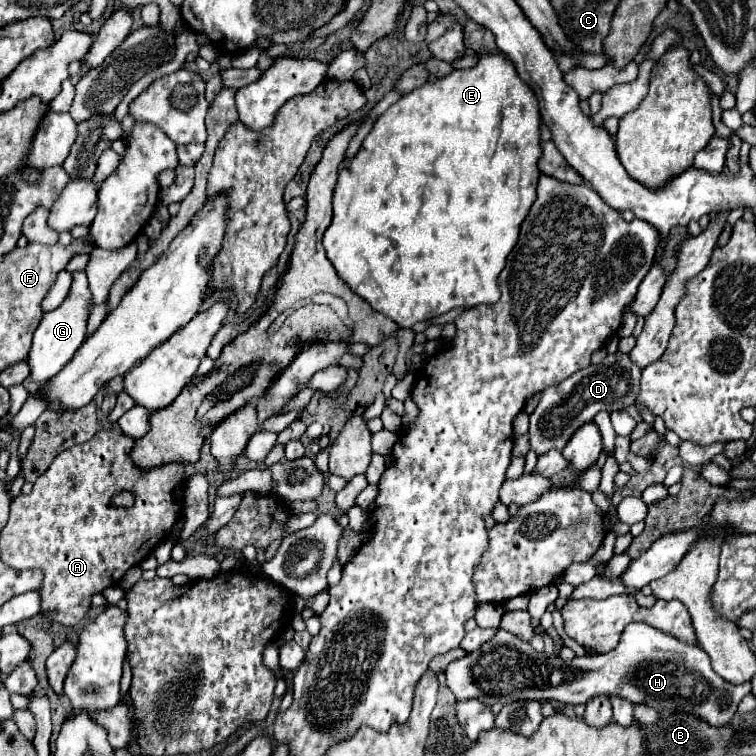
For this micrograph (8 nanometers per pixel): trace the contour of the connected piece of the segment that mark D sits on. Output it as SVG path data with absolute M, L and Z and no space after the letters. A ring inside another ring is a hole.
M615 352L615 354L607 354L601 364L597 364L597 366L591 364L591 366L579 370L577 374L569 376L569 378L567 378L565 382L561 382L559 386L547 388L547 390L543 392L541 402L537 404L537 408L535 408L533 414L529 416L529 446L531 446L531 450L533 450L537 456L541 456L541 454L545 454L545 452L549 452L549 450L553 450L553 448L555 448L555 450L563 450L565 444L567 444L567 440L571 438L571 434L573 434L581 424L593 420L593 416L595 416L597 412L601 412L601 410L607 410L607 412L625 410L627 406L631 406L631 404L635 402L635 398L637 398L637 394L639 394L639 378L641 378L641 368L631 362L629 354L619 354L619 352ZM553 392L561 394L561 404L559 404L559 406L557 406L557 402L555 402Z

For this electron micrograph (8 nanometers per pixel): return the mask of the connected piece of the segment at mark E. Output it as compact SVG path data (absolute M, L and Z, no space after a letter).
M503 54L481 56L475 68L453 70L449 76L435 80L433 84L427 82L421 88L415 88L411 94L403 96L399 102L395 102L385 114L381 114L375 120L371 132L361 144L361 150L353 158L351 168L339 172L339 182L335 186L335 196L333 196L333 222L323 236L327 258L335 266L339 278L343 278L343 282L357 296L361 296L375 312L381 312L383 316L395 320L403 328L411 328L421 320L437 318L453 308L473 308L477 304L497 302L501 296L497 286L497 276L503 270L507 254L517 242L519 226L535 200L535 188L539 178L537 160L541 156L539 126L541 126L541 116L537 108L537 98L531 92L531 88L519 78L509 58L505 58Z

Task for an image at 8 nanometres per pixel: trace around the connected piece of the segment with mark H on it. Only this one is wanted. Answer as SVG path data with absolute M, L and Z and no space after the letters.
M629 624L617 648L609 654L573 658L569 664L557 656L537 654L531 644L497 630L477 652L455 660L445 670L447 686L457 700L479 698L483 704L507 704L517 700L557 700L563 704L585 704L593 696L619 696L631 704L647 704L659 712L685 712L707 720L711 726L727 726L751 684L733 686L711 668L709 654L699 644L689 646L673 634L663 634L647 624Z

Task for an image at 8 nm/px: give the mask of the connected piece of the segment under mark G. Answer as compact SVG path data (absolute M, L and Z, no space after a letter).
M73 272L73 284L71 284L69 296L63 300L61 306L57 306L55 310L51 310L43 316L39 328L33 334L33 346L31 346L31 352L25 362L29 366L31 382L35 382L37 386L43 388L59 370L63 370L63 366L67 366L67 362L73 358L77 348L83 344L85 324L87 324L87 316L89 316L89 312L87 312L89 298L91 298L91 292L87 288L85 272Z

